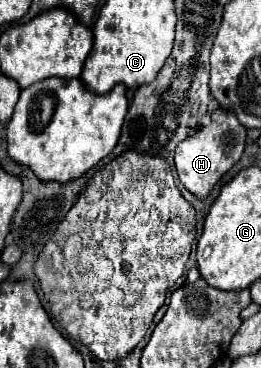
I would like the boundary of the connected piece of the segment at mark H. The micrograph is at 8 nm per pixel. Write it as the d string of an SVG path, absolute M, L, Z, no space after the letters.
M217 108L211 114L211 124L199 128L193 136L189 136L177 146L175 150L177 176L191 194L195 194L197 198L205 198L211 192L211 188L223 178L223 174L231 170L233 164L239 162L243 148L245 148L245 128L231 110Z

